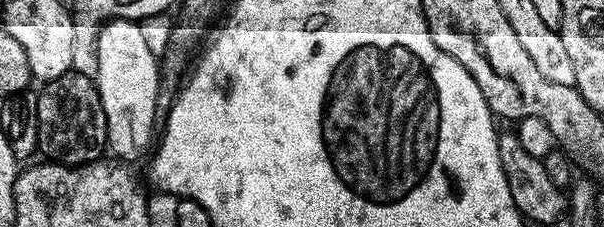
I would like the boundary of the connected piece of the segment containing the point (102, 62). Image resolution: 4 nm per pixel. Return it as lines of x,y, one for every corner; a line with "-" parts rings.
115,19
99,28
96,84
106,116
109,152
114,152
118,159
140,156
149,147
150,140
152,145
156,137
154,120
160,117
160,61
152,55
152,51
148,51
137,20

